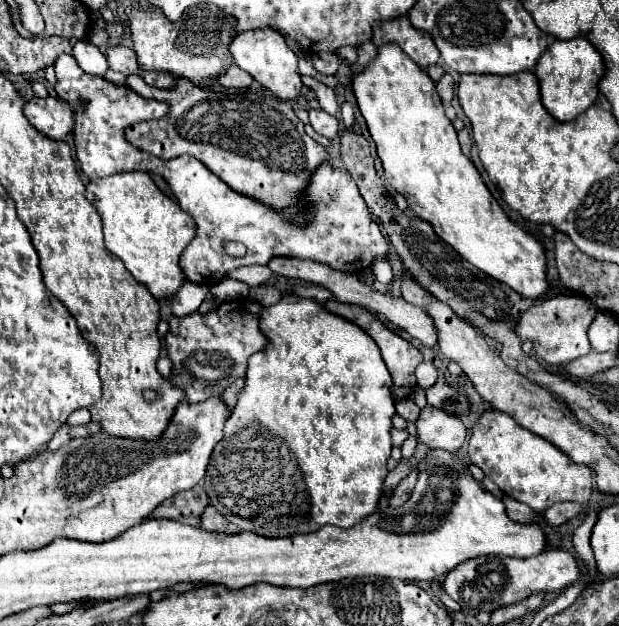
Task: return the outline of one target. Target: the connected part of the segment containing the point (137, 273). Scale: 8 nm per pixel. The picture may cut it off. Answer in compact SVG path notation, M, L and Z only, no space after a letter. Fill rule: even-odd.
M141 171L95 179L87 185L87 197L103 219L107 249L125 263L137 281L149 287L155 299L173 297L185 281L179 257L195 237L195 219L165 195L149 173Z

